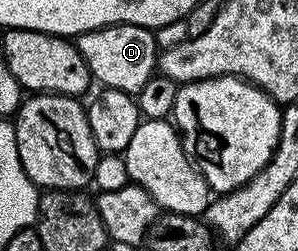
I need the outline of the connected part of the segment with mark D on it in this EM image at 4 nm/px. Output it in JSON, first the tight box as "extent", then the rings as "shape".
{"extent":[76,23,159,96],"shape":[[[116,23],[110,27],[100,27],[94,31],[84,31],[76,36],[77,54],[87,61],[87,69],[94,80],[101,82],[102,88],[119,89],[123,93],[136,96],[143,85],[157,71],[159,46],[152,30],[148,27]]]}

